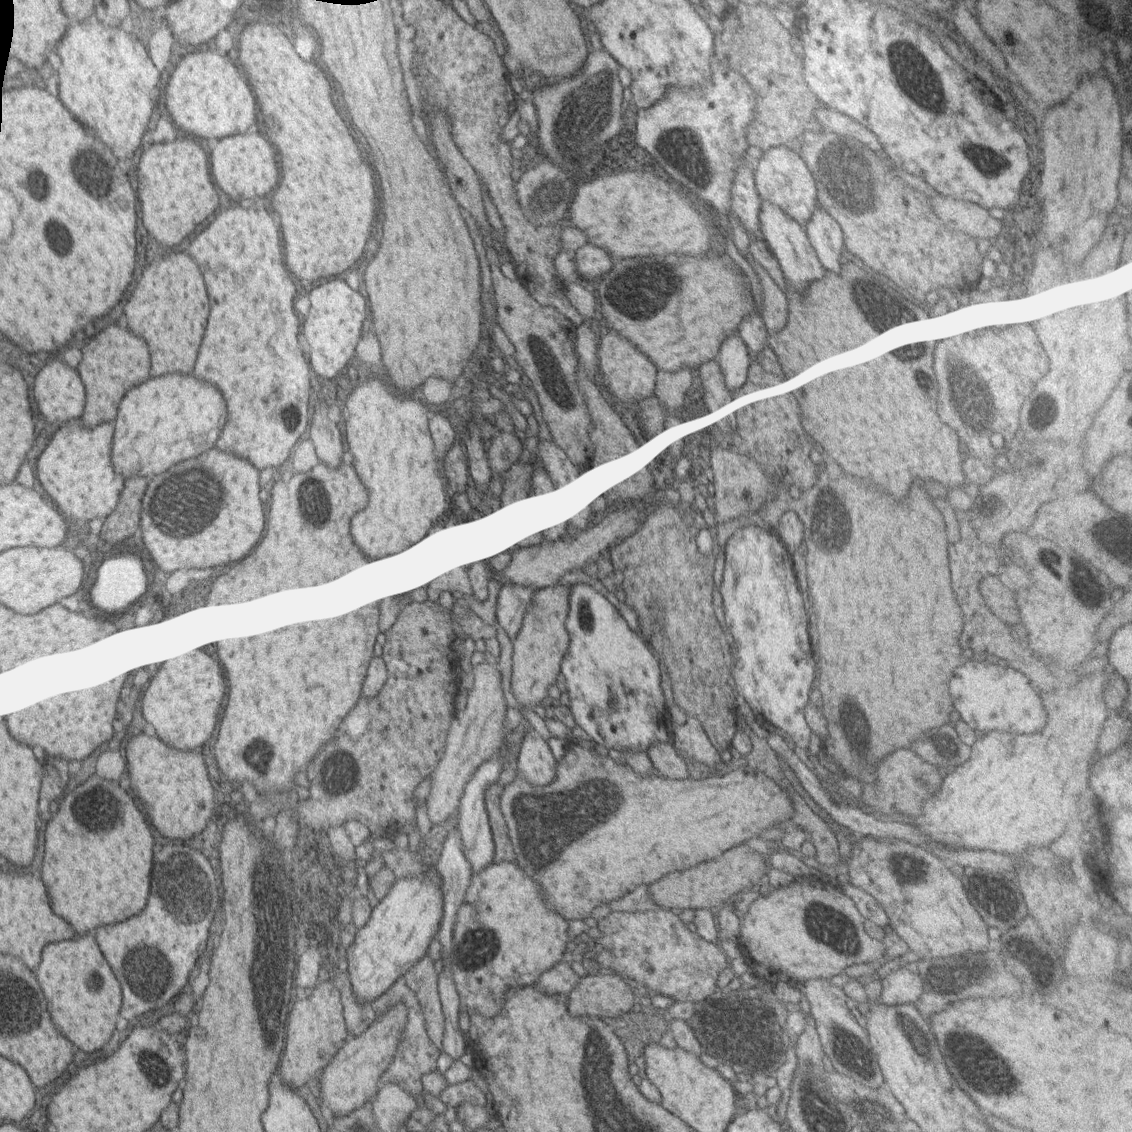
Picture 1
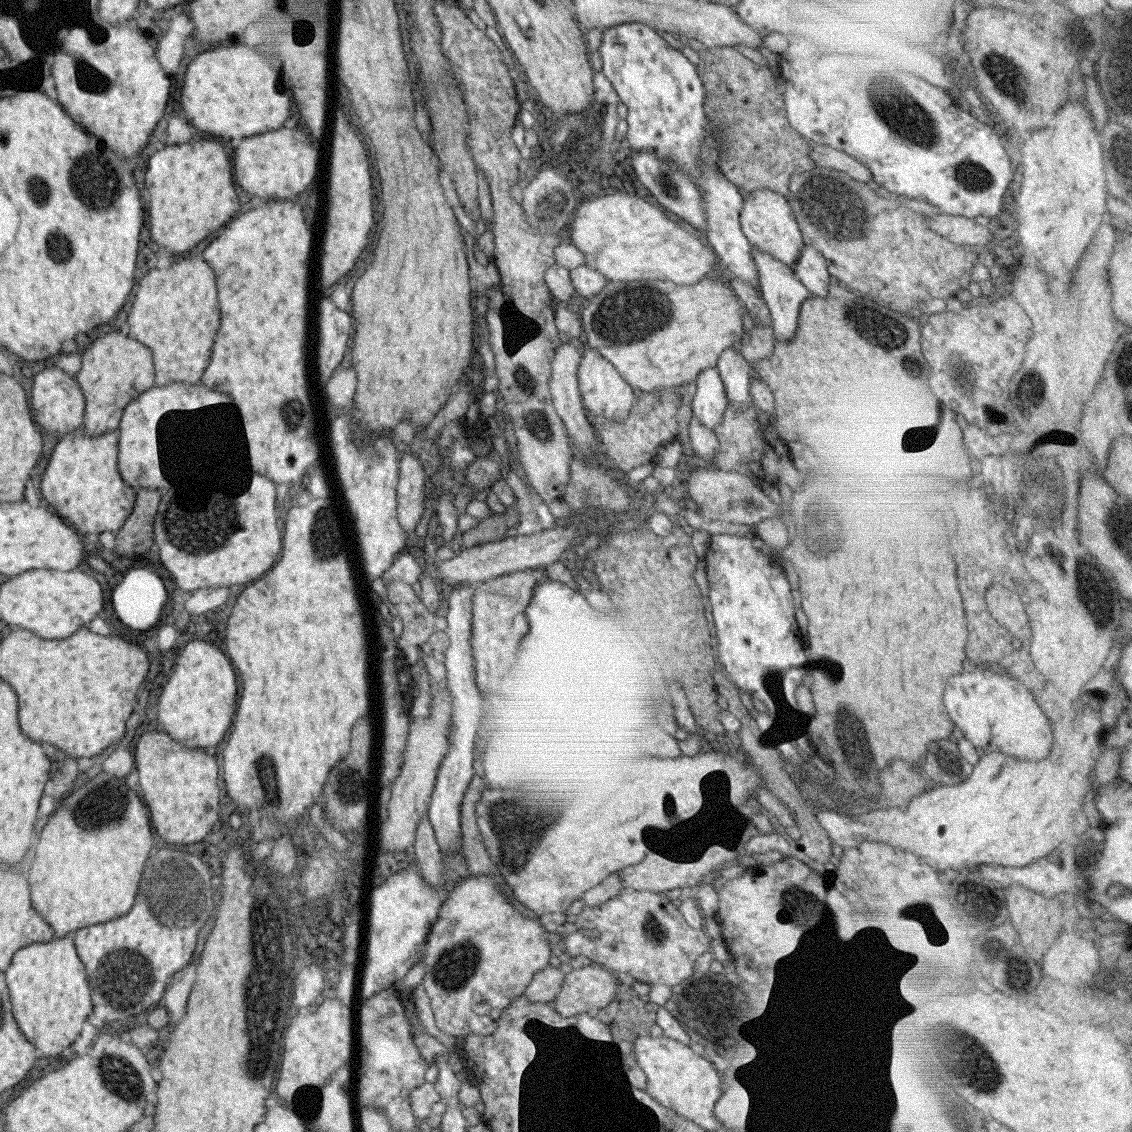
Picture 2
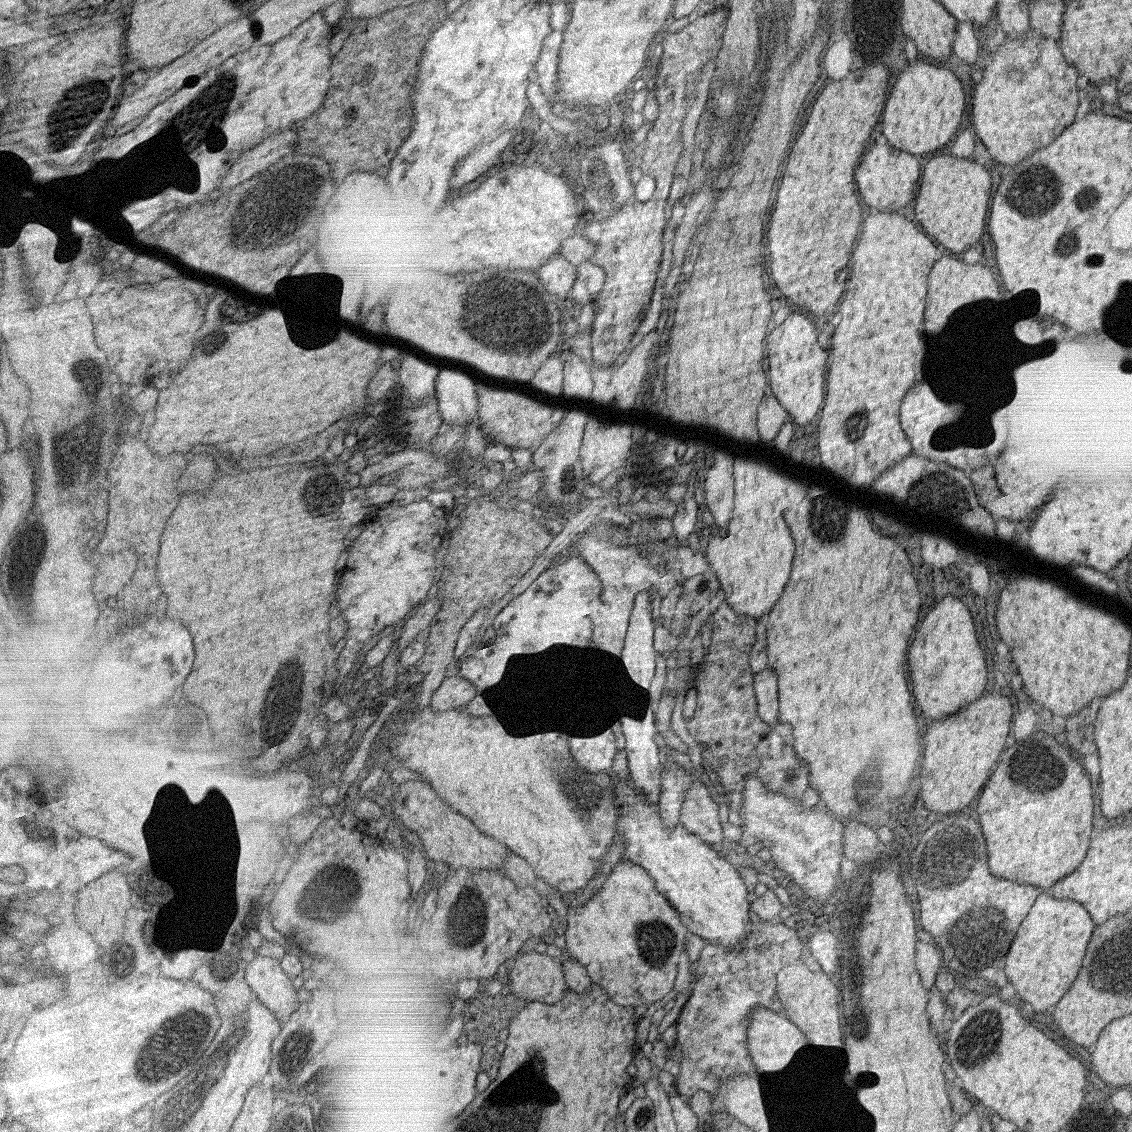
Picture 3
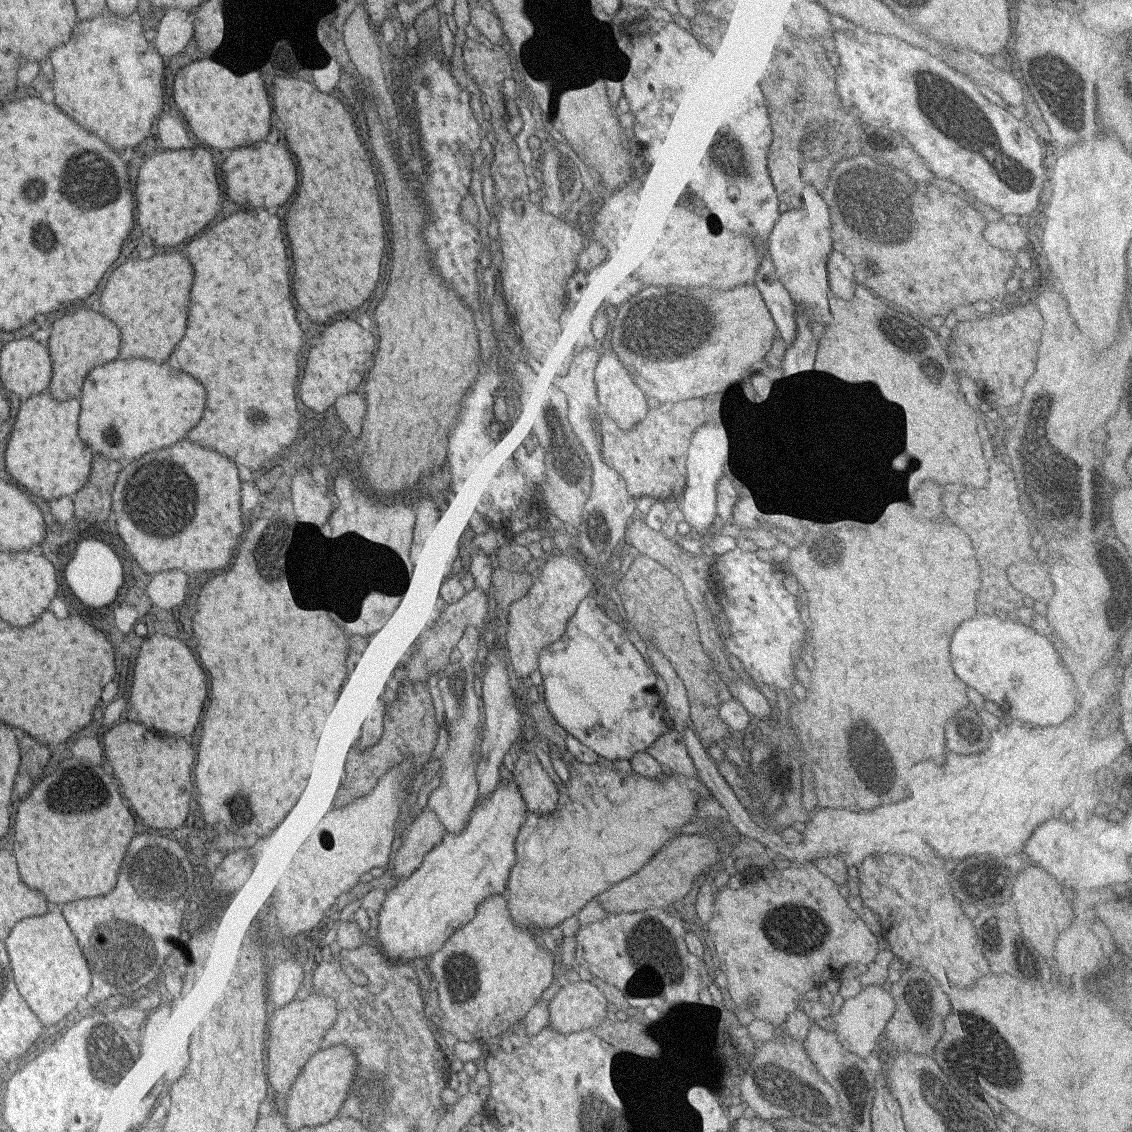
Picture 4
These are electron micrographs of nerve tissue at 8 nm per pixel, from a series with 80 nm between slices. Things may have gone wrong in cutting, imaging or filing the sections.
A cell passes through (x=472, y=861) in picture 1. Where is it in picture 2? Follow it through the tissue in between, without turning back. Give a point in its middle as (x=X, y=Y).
(x=457, y=771)

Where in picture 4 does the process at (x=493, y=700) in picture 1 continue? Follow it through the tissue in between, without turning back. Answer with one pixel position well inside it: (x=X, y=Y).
(x=427, y=832)

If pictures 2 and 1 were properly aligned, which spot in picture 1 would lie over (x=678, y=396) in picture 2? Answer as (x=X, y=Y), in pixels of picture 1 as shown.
(x=699, y=368)

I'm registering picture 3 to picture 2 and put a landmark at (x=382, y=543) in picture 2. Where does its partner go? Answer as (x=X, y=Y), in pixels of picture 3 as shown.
(x=740, y=521)

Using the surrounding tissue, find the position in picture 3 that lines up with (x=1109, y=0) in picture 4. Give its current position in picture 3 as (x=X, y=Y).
(x=22, y=25)

